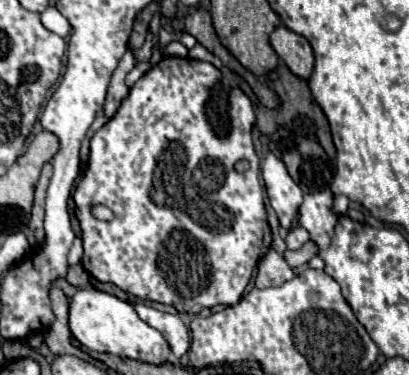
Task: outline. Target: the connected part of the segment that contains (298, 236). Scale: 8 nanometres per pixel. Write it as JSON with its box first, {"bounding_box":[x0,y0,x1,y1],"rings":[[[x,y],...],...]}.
{"bounding_box":[285,227,310,249],"rings":[[[293,227],[289,229],[287,237],[285,237],[285,243],[287,243],[287,249],[299,249],[305,241],[309,241],[310,236],[303,227]]]}

